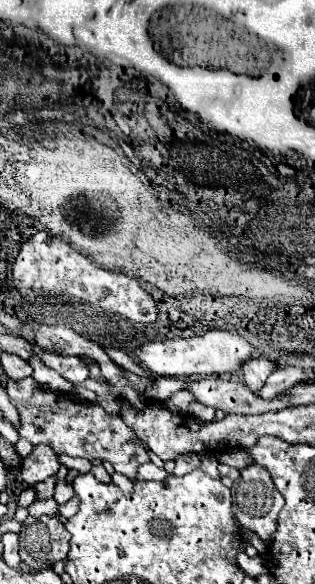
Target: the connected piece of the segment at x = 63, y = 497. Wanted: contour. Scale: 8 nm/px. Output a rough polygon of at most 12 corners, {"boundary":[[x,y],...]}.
{"boundary":[[60,480],[56,484],[54,500],[58,506],[74,496],[72,486]]}

